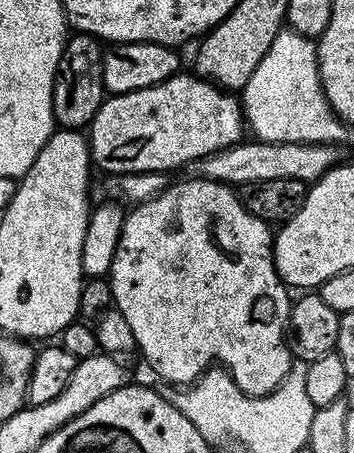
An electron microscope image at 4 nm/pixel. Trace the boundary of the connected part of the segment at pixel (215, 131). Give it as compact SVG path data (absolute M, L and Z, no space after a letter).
M177 73L171 75L166 81L162 81L158 85L150 85L146 89L134 89L130 93L122 93L121 95L108 95L104 100L104 104L98 109L96 116L92 118L90 130L87 132L86 138L92 153L92 162L97 168L100 167L104 171L109 171L115 177L123 177L125 175L141 175L147 171L155 171L157 173L169 173L168 171L176 171L179 167L195 164L197 159L204 159L208 155L212 155L216 151L221 151L227 147L233 147L236 143L241 142L246 135L246 120L244 118L244 109L241 100L235 94L229 93L223 87L217 87L215 83L209 79L201 79L195 73Z

